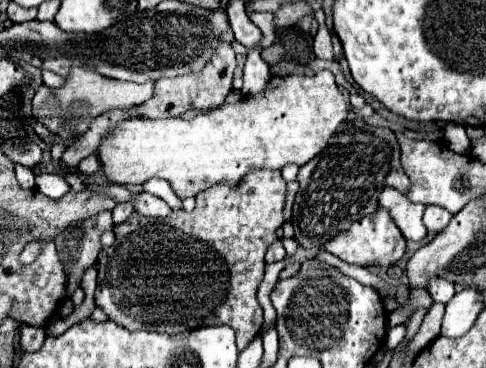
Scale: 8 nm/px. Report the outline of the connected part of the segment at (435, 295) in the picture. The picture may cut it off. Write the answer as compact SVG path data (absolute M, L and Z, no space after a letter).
M432 279L428 293L436 303L446 305L454 297L454 285L450 281L446 281L446 279Z

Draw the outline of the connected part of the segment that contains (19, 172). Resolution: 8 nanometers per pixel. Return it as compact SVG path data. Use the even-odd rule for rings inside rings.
M16 165L16 177L22 189L34 189L34 171L24 167L24 165Z

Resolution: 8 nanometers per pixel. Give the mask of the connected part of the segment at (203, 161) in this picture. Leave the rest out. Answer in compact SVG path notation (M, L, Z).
M320 71L312 77L272 77L264 91L252 97L244 97L234 105L198 113L192 119L126 119L112 127L108 137L100 141L96 155L110 183L144 185L148 179L158 177L166 179L180 199L186 199L198 195L200 191L216 183L236 187L252 169L282 169L288 163L300 167L306 165L328 145L328 139L336 131L336 127L346 119L346 115L348 103L344 101L344 95L338 91L334 75L330 71Z

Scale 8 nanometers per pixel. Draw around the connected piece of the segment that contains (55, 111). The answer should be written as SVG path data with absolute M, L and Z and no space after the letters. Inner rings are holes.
M76 67L70 71L66 77L66 85L60 89L50 89L46 85L40 85L34 95L34 105L32 105L32 115L36 121L40 121L54 137L68 141L72 137L82 135L92 119L104 115L106 111L120 109L124 113L136 109L138 105L146 103L154 95L154 81L148 83L130 83L130 81L118 81L118 79L108 79L102 75L96 75L96 71Z

